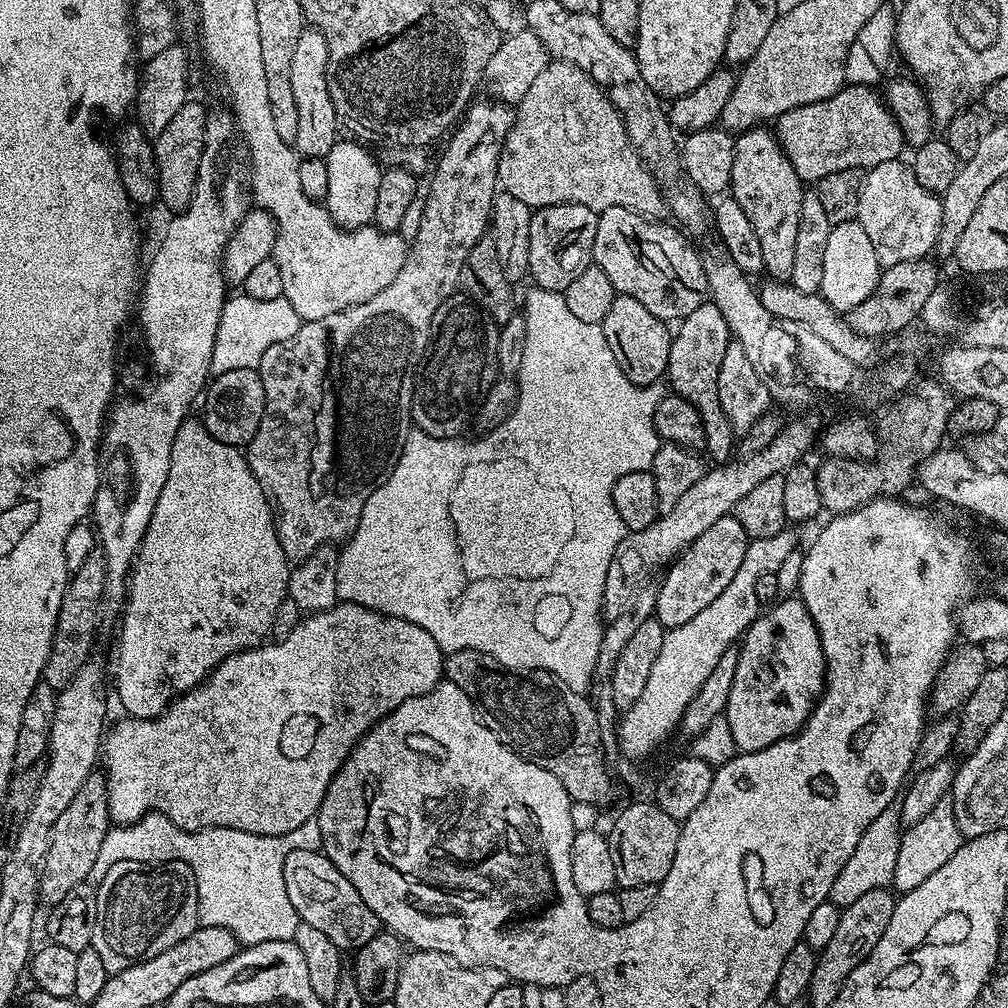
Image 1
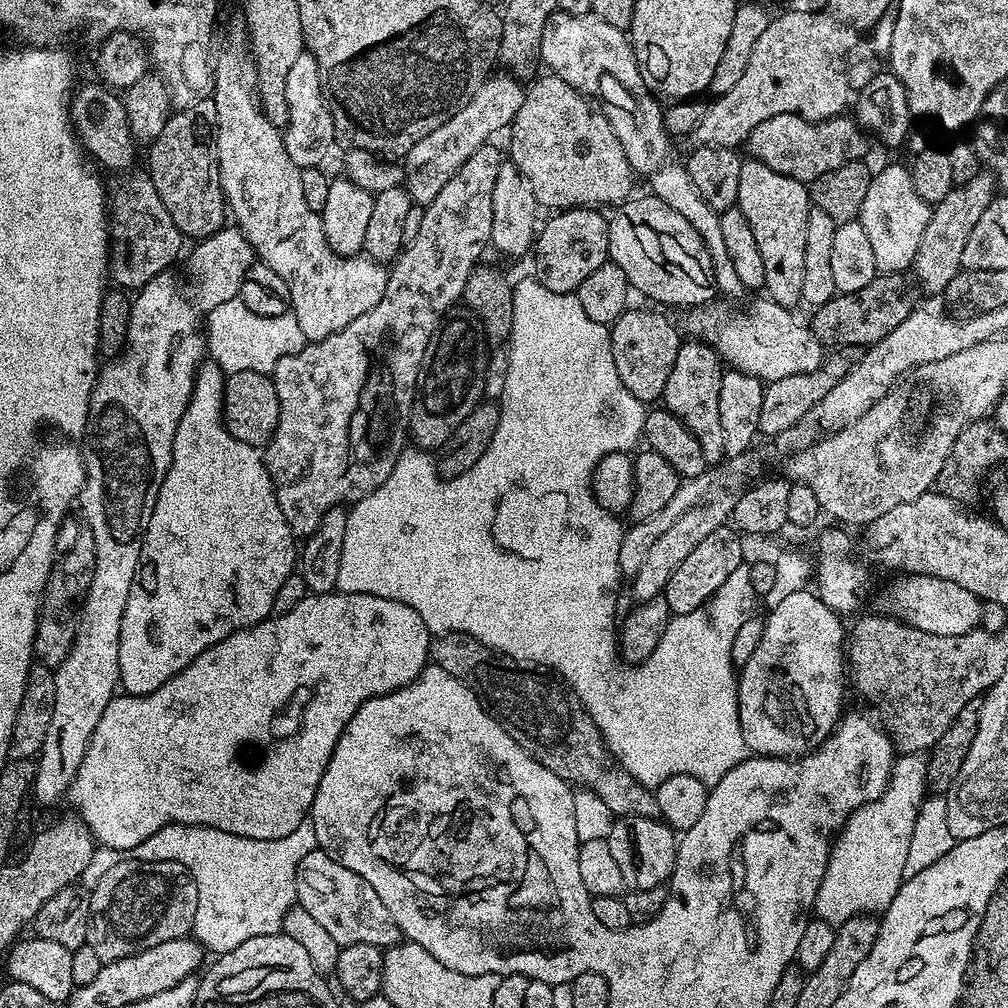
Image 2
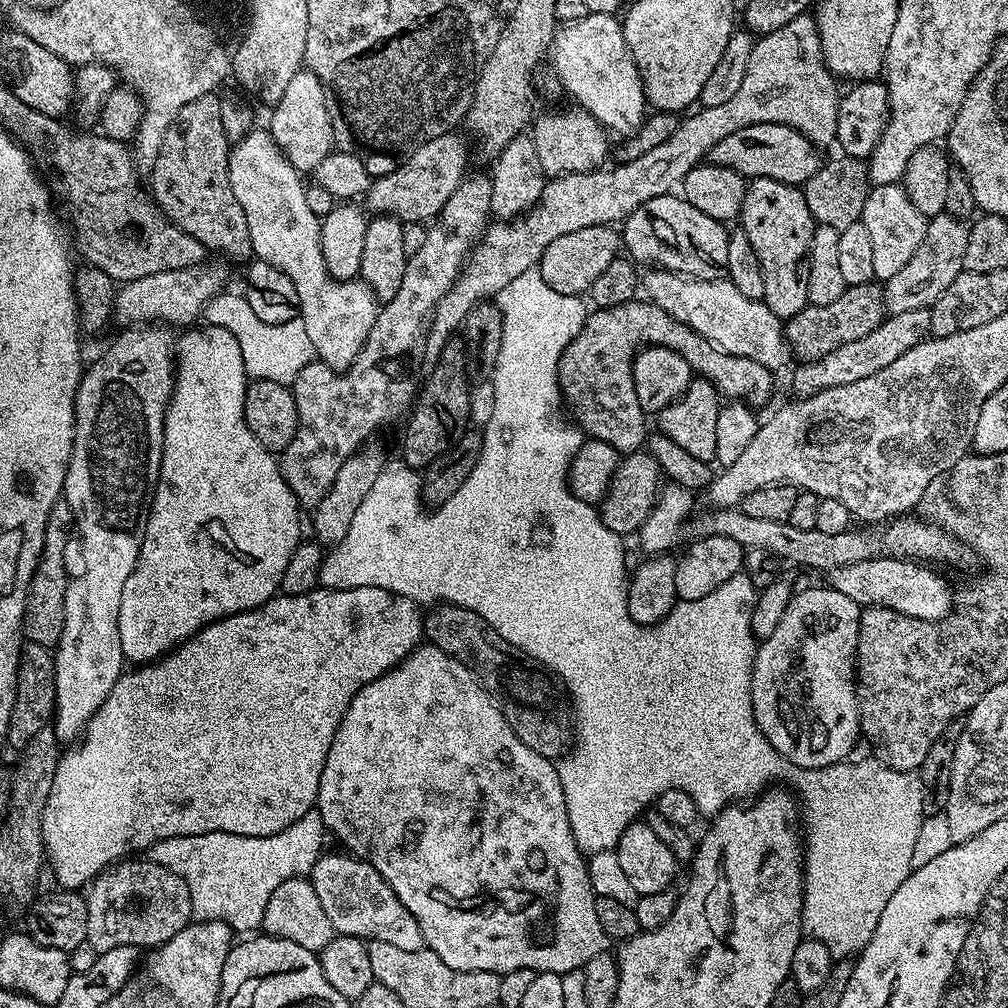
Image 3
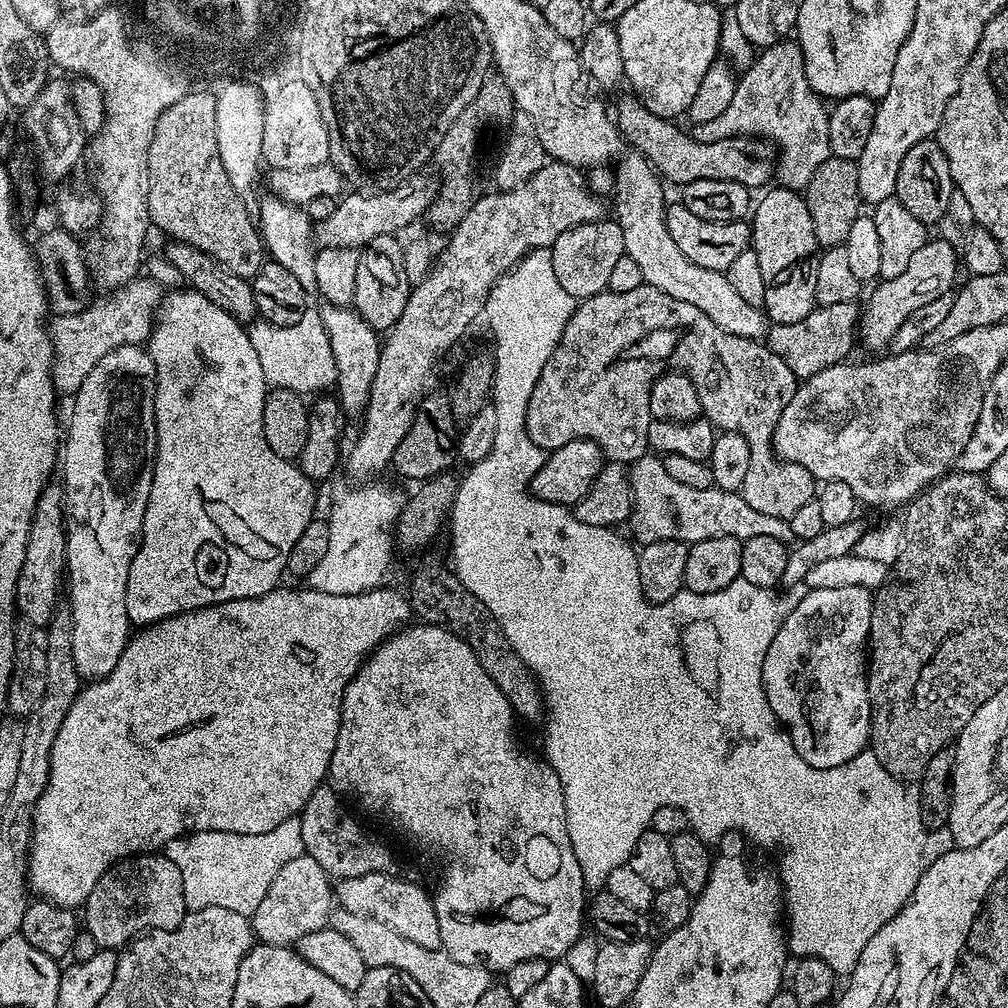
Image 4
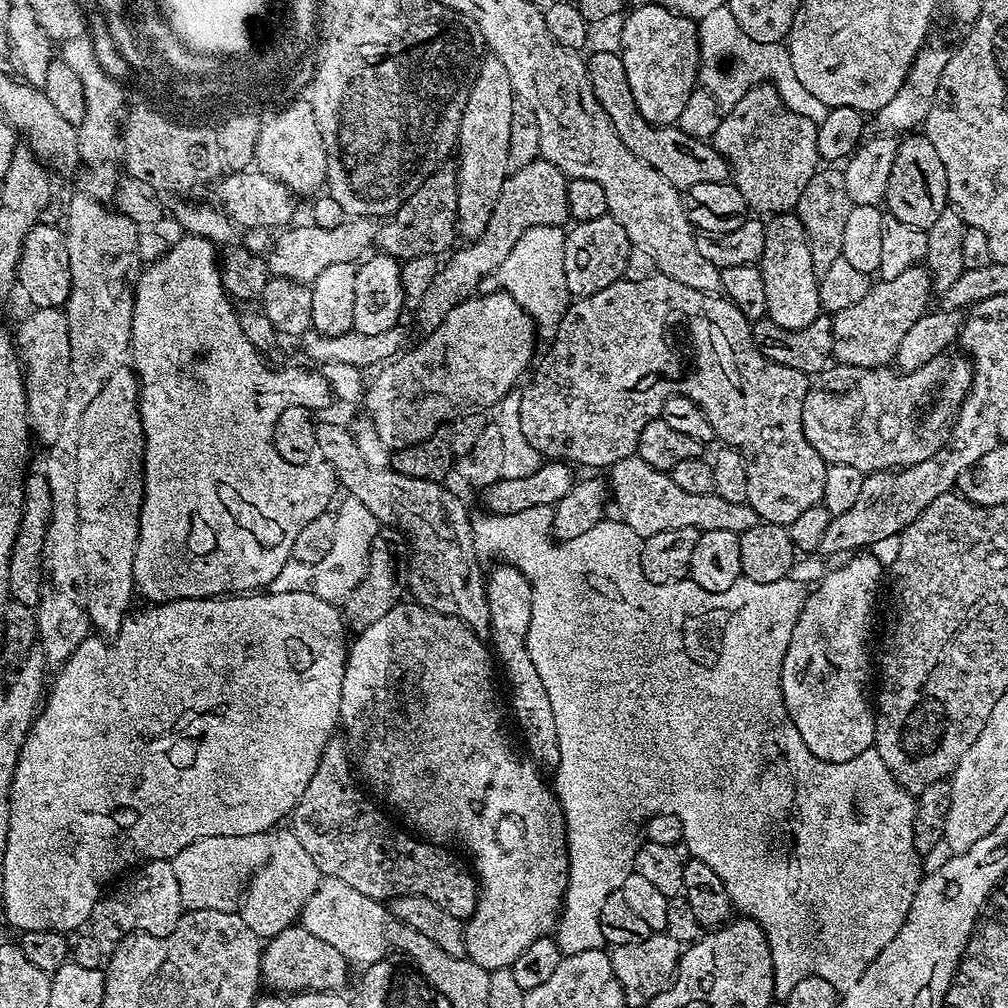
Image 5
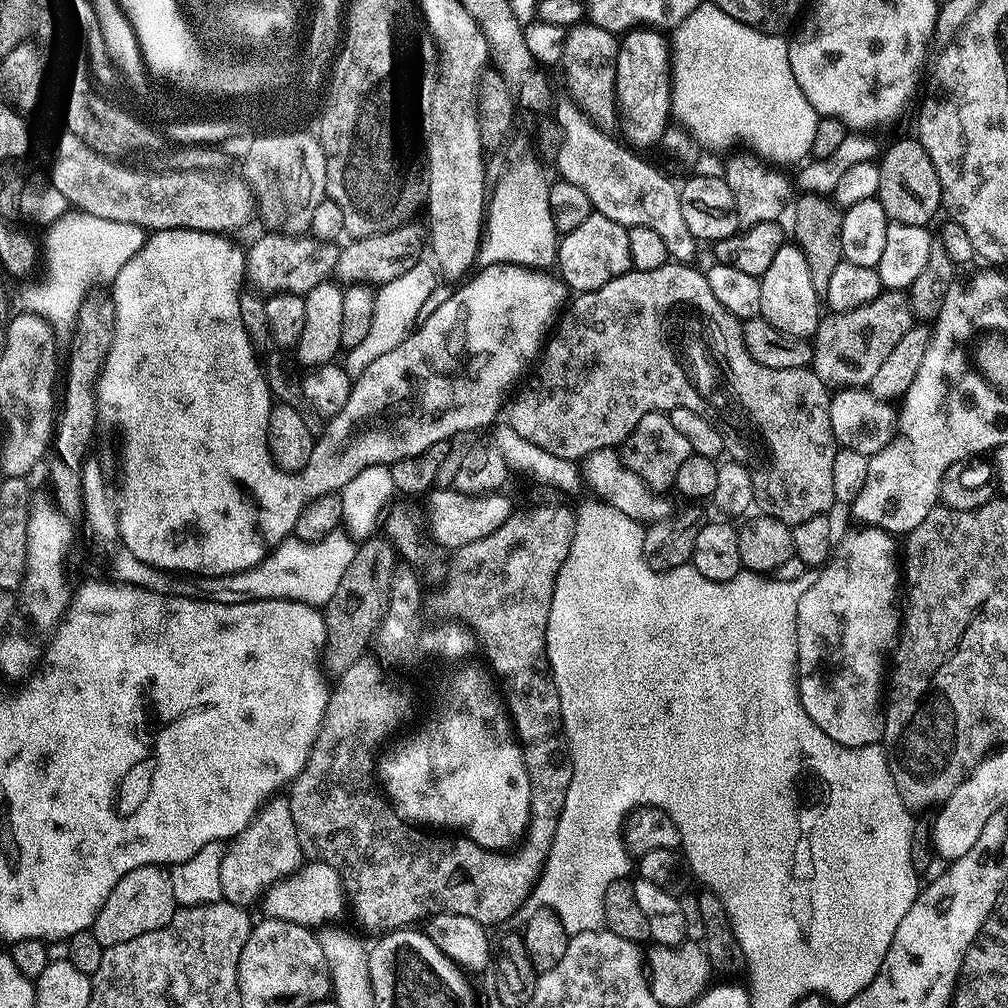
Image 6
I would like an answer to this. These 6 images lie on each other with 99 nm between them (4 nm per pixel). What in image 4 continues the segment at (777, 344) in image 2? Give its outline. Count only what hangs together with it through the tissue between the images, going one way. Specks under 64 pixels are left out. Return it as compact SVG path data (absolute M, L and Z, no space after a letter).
M632 150L627 154L629 156L622 157L616 168L614 216L622 230L624 251L627 256L634 258L634 262L638 262L638 270L642 270L644 283L662 290L662 294L670 294L670 298L678 298L682 302L690 302L690 306L698 306L698 310L702 310L702 314L706 314L706 318L710 318L710 322L714 322L724 332L760 340L766 332L765 313L748 305L732 289L725 273L706 270L690 262L690 258L686 258L686 254L678 250L664 221L666 199L664 200L665 185L661 177L639 152Z

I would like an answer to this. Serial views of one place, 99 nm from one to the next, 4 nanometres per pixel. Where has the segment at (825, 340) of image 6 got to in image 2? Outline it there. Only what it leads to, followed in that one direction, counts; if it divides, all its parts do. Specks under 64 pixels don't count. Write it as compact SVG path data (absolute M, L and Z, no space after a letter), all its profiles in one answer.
M981 170L970 182L955 185L946 198L934 205L926 234L922 234L922 246L918 246L918 254L911 267L911 271L916 272L917 285L920 283L928 292L943 293L945 286L961 272L962 250L966 250L966 242L978 218L982 218L986 206L990 206L997 192L996 177Z

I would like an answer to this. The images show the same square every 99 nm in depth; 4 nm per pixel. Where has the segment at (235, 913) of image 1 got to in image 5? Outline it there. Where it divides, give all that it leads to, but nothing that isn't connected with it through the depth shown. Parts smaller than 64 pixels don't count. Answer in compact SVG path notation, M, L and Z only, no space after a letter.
M265 833L241 836L207 836L190 842L186 850L178 850L171 861L174 875L178 877L178 891L182 893L185 910L237 911L240 897L255 872L261 868L272 853L272 841Z

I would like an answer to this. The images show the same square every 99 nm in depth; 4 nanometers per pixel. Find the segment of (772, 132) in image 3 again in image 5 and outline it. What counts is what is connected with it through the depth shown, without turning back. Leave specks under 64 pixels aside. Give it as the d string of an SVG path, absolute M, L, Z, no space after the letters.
M619 51L596 52L587 57L588 77L594 90L594 98L598 98L598 106L606 110L606 118L610 118L610 126L618 130L618 138L622 138L622 146L634 154L634 158L642 158L646 166L654 166L666 182L670 182L678 190L686 190L690 186L698 186L698 182L725 182L729 179L730 169L727 160L707 140L699 140L686 134L678 126L671 124L651 124L638 114L638 106L634 106L634 94L630 94L630 82L626 82L626 66L622 66Z

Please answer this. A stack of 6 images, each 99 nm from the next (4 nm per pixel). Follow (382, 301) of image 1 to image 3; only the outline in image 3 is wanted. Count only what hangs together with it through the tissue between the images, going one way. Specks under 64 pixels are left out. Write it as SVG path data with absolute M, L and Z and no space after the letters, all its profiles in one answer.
M465 175L460 185L450 194L443 210L437 214L435 220L427 225L423 233L418 250L410 253L406 262L406 270L402 274L402 286L398 286L398 294L387 301L377 311L376 321L356 356L356 361L343 370L337 370L323 362L313 362L293 378L290 385L294 394L294 402L298 406L298 430L283 452L278 456L278 467L290 490L296 495L296 501L301 509L315 510L322 502L322 498L332 489L334 478L338 478L338 470L342 470L342 462L359 452L365 442L371 441L376 428L384 428L392 424L400 415L403 417L413 405L417 389L417 381L412 381L404 360L411 356L420 356L424 351L424 342L428 334L428 325L435 310L445 294L454 286L460 276L460 269L468 258L477 240L484 234L484 229L490 223L492 203L490 190L492 189L491 175Z

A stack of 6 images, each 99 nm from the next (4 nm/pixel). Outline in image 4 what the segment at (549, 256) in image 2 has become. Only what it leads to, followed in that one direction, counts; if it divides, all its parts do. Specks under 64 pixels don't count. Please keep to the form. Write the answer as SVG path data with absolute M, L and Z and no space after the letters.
M601 218L566 230L550 245L550 251L554 262L554 278L558 278L562 290L566 290L566 294L570 294L577 302L605 291L614 265L618 258L626 254L622 230L612 218Z

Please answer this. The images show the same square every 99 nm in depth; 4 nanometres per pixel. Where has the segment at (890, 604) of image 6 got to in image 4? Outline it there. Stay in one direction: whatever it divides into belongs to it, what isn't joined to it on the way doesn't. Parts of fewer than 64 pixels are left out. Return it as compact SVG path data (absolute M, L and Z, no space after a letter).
M838 586L838 590L808 590L799 597L798 606L792 607L790 614L785 616L782 626L776 629L774 634L774 642L770 642L770 650L766 650L766 658L762 662L762 682L764 683L764 693L766 694L766 702L770 702L770 710L774 710L774 714L780 719L781 725L789 738L794 742L794 750L798 750L798 754L806 763L815 768L829 768L830 766L842 766L842 762L850 762L858 753L865 751L869 747L870 737L872 734L872 711L870 710L870 698L868 697L868 674L866 671L866 649L868 648L868 635L870 634L870 614L872 613L873 593L862 586Z

